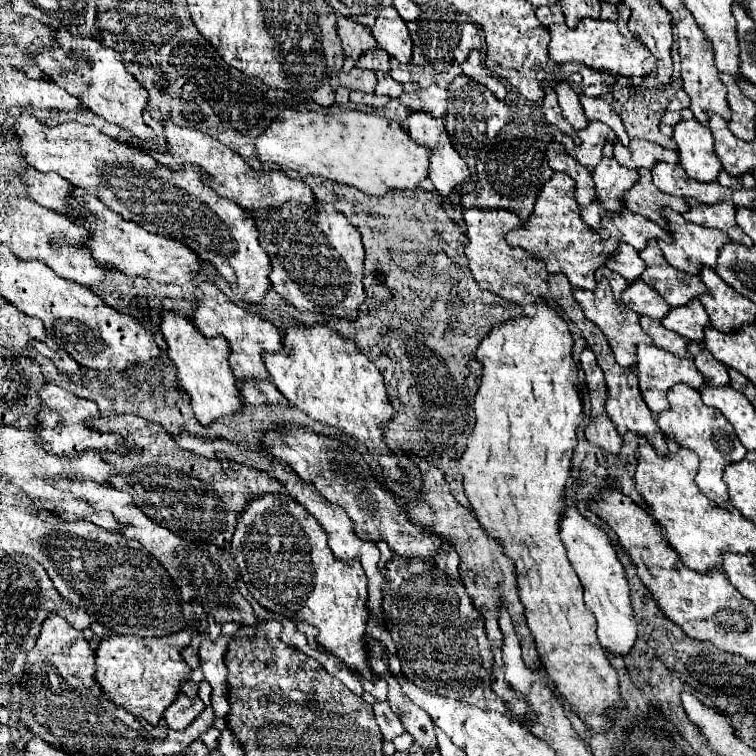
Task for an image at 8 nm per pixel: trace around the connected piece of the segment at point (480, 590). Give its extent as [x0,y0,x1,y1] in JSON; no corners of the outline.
[405,455,541,671]

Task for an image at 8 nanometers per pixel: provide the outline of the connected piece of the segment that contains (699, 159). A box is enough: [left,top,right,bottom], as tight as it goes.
[673,119,721,181]

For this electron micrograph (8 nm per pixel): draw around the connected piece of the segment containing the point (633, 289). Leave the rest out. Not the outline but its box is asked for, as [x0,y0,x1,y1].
[621,279,671,319]

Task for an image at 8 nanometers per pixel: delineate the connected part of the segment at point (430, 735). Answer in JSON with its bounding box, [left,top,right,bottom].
[401,707,437,751]

